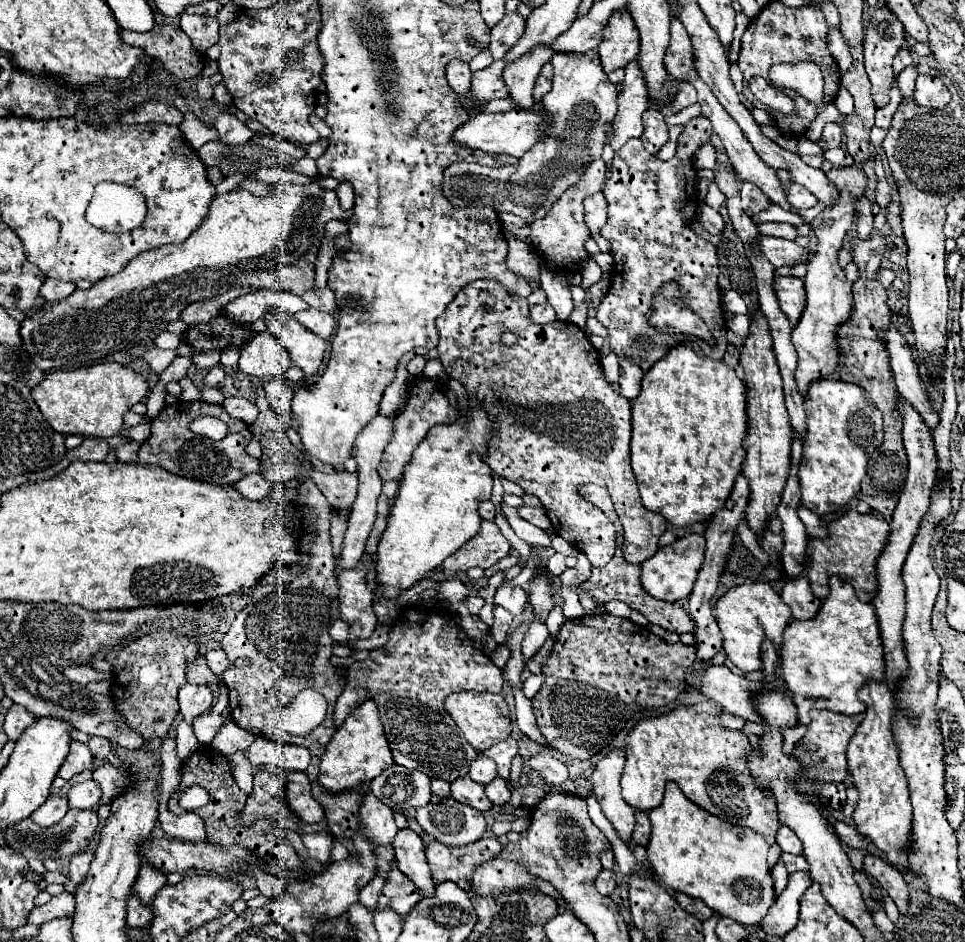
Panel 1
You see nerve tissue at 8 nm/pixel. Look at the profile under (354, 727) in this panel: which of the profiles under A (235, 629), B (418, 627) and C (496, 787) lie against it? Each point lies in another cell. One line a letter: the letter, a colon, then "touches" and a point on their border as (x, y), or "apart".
A: touches (318, 772)
B: touches (379, 720)
C: apart

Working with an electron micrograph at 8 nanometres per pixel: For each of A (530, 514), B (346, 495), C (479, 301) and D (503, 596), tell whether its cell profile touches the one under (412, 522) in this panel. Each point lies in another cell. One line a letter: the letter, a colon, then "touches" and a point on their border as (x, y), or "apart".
A: apart
B: apart
C: touches (490, 432)
D: apart

